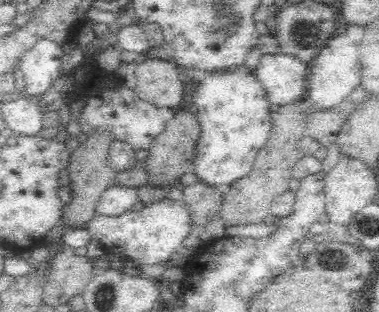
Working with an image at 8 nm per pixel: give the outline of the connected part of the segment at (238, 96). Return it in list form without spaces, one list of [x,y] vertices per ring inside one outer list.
[[[244,62],[207,69],[199,73],[198,81],[190,82],[190,87],[192,103],[187,108],[194,112],[200,126],[193,172],[213,185],[227,185],[247,175],[253,169],[255,155],[271,133],[271,103],[254,70]]]

